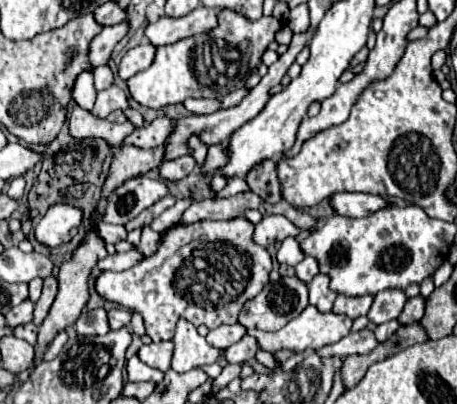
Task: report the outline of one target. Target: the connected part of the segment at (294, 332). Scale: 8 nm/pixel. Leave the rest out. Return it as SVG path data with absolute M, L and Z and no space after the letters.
M307 306L297 318L293 318L291 322L287 322L281 330L277 332L263 332L263 330L247 330L259 344L261 350L267 350L267 352L277 352L277 350L291 350L291 352L303 352L307 348L313 348L313 350L319 350L321 346L327 346L327 344L335 344L339 342L341 338L345 338L351 330L351 324L353 320L345 314L323 314L319 312L315 306Z

